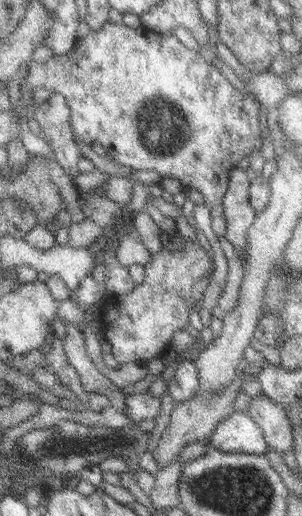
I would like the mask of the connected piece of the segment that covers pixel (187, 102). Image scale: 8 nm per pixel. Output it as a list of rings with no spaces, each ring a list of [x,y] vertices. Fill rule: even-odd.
[[[107,20],[99,29],[90,31],[85,37],[78,38],[73,49],[65,55],[53,55],[49,61],[44,64],[28,63],[29,74],[23,78],[22,83],[28,83],[34,89],[44,87],[51,90],[52,93],[61,93],[66,99],[67,105],[70,107],[70,125],[74,137],[79,141],[90,144],[97,143],[105,149],[109,158],[125,165],[129,170],[135,171],[157,171],[162,177],[175,178],[184,185],[189,185],[193,189],[197,189],[203,195],[204,204],[209,207],[211,212],[211,229],[213,233],[222,239],[226,232],[226,219],[223,211],[223,198],[228,190],[228,177],[233,168],[237,168],[237,164],[246,159],[253,149],[261,148],[262,138],[260,136],[260,116],[266,112],[260,112],[261,103],[250,95],[244,95],[239,92],[224,74],[219,71],[214,64],[209,64],[201,56],[199,52],[190,50],[189,47],[182,44],[173,32],[169,34],[160,34],[147,29],[140,25],[138,28],[131,28],[123,24],[116,24]]]

